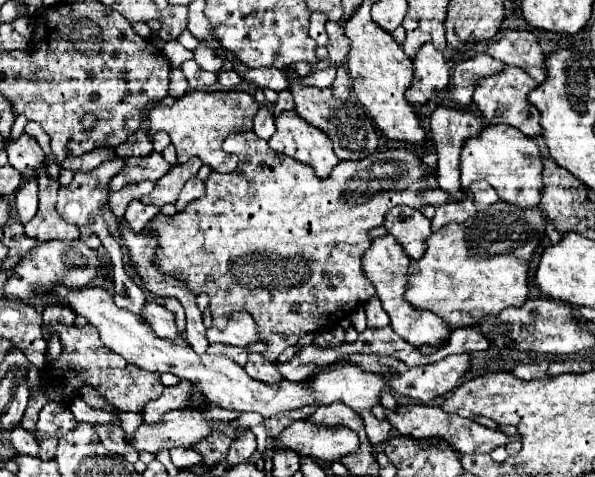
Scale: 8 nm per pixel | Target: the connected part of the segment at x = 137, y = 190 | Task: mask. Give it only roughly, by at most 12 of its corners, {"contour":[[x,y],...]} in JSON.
{"contour":[[148,182],[110,194],[110,208],[120,218],[128,202],[144,196]]}

